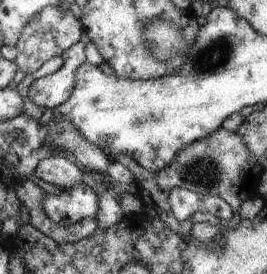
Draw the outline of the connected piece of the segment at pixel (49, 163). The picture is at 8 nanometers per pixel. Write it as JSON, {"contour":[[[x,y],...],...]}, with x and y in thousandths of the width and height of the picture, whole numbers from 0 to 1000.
{"contour":[[[213,551],[161,577],[127,635],[146,657],[225,686],[266,686],[315,661],[311,620],[281,584],[251,562]]]}

